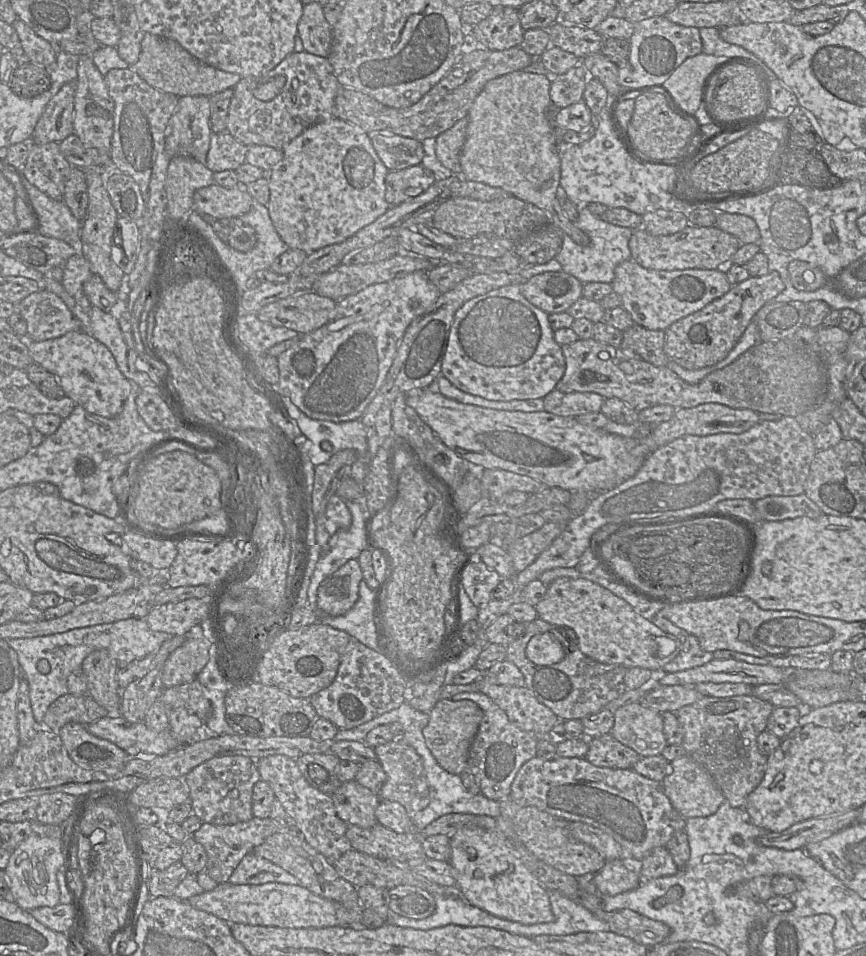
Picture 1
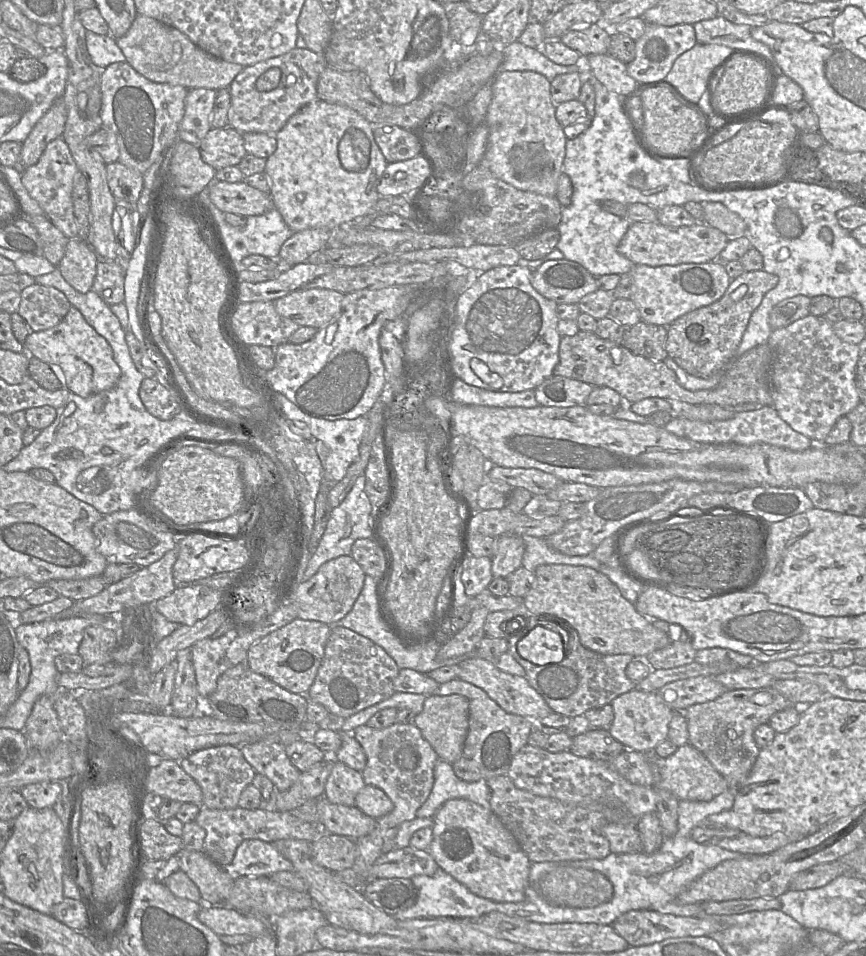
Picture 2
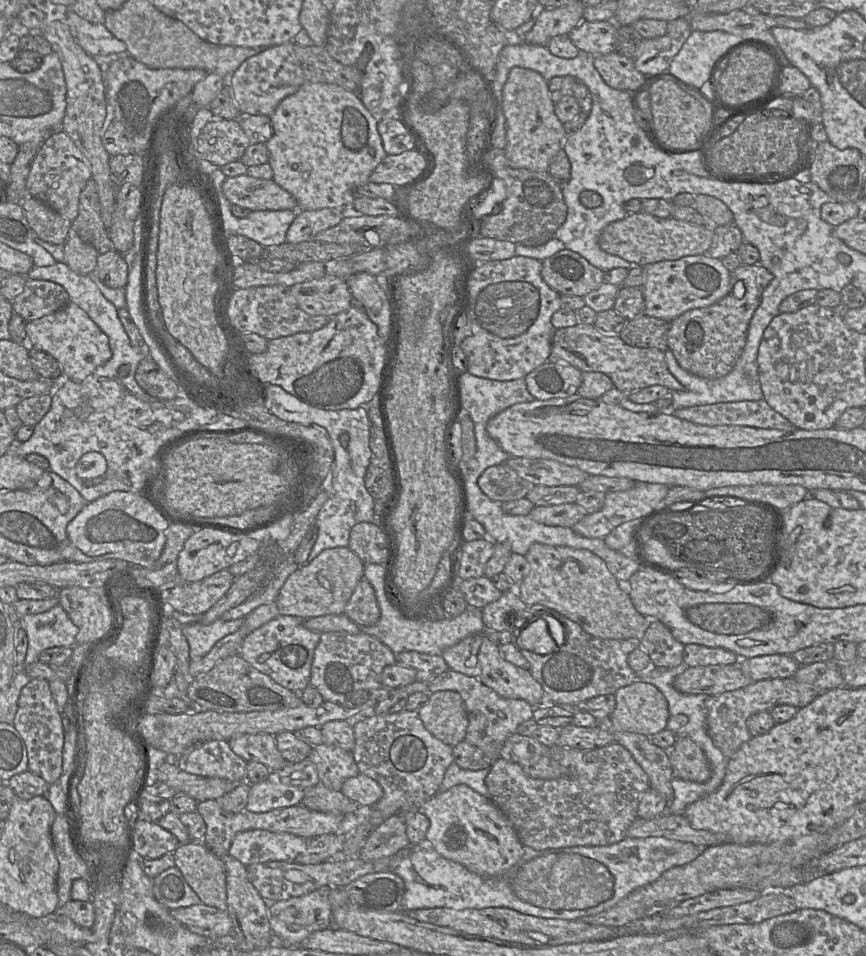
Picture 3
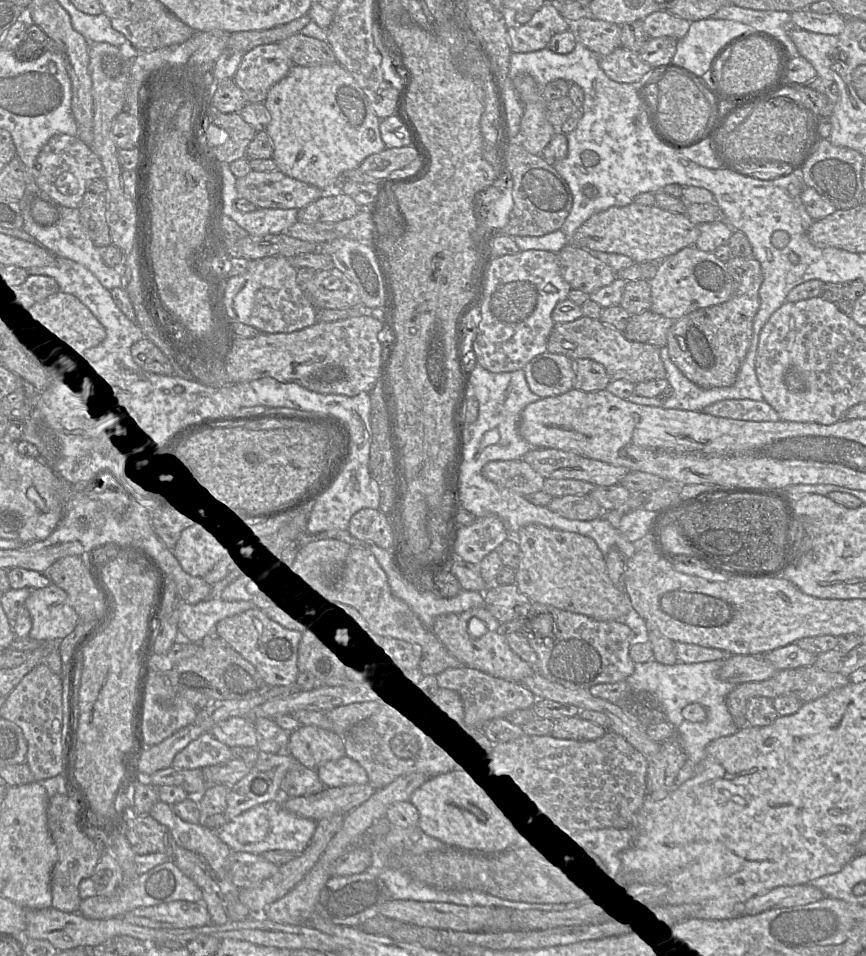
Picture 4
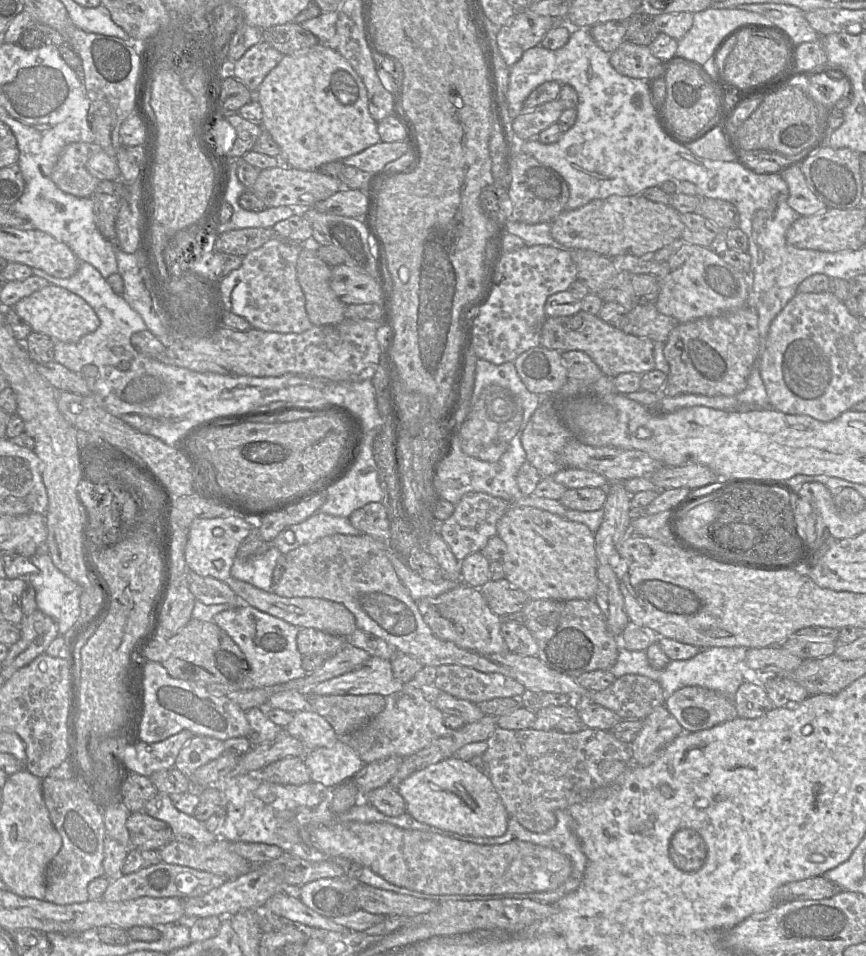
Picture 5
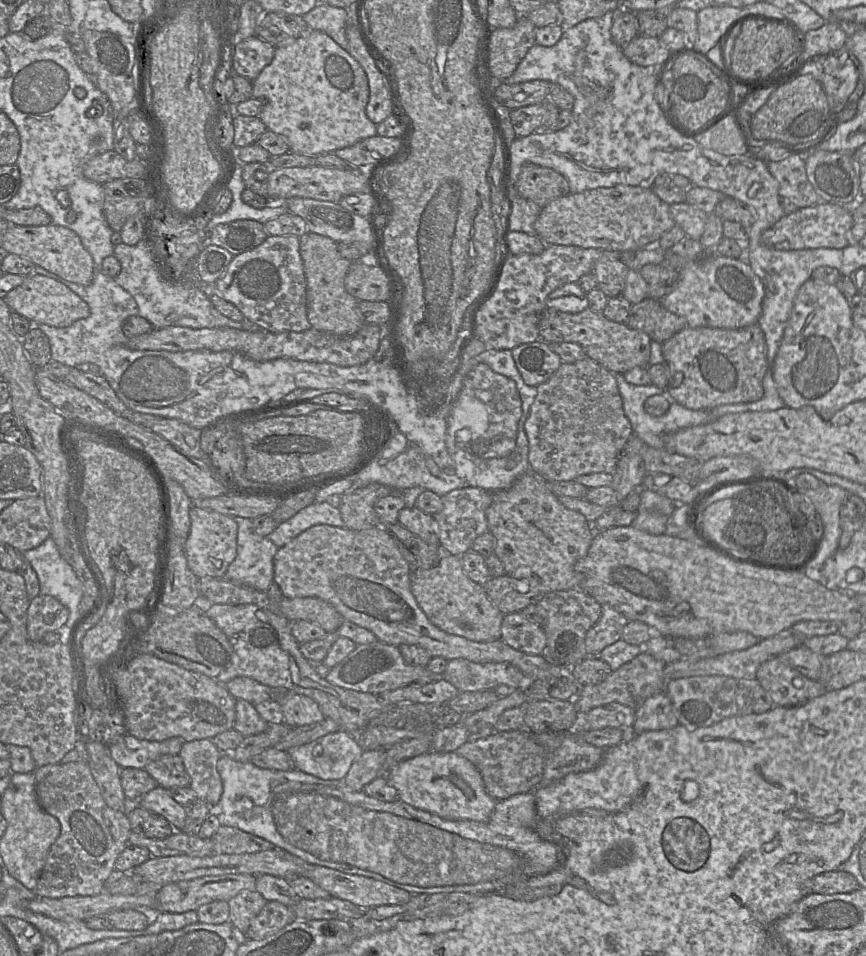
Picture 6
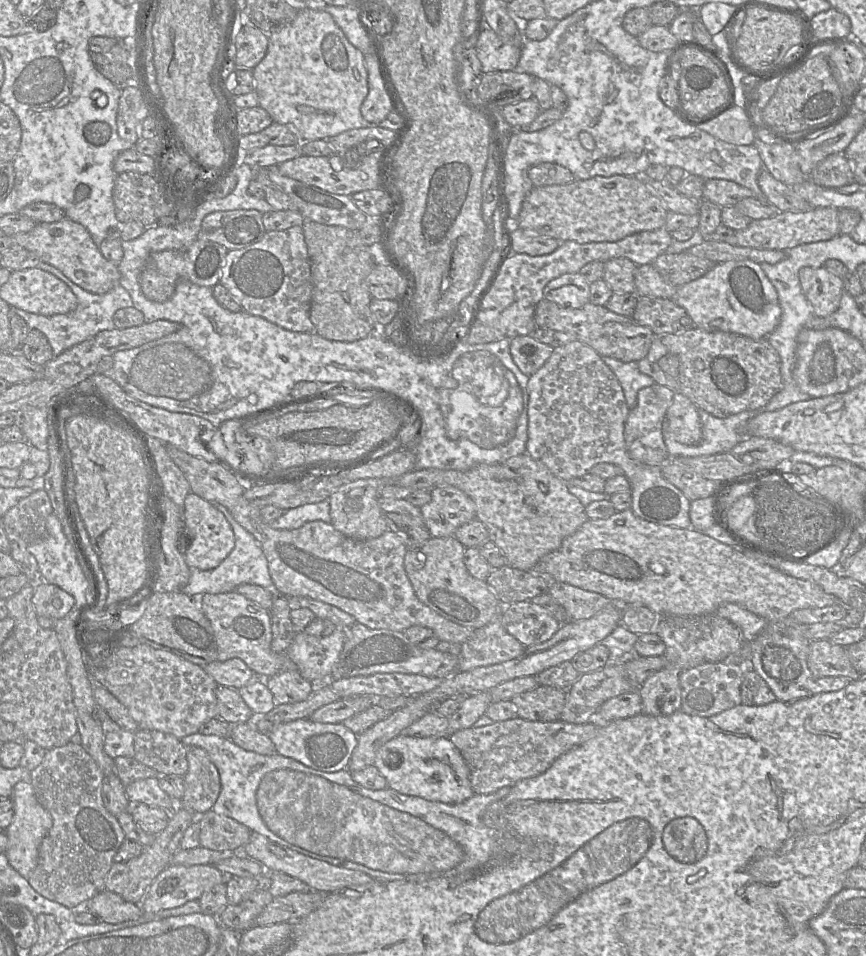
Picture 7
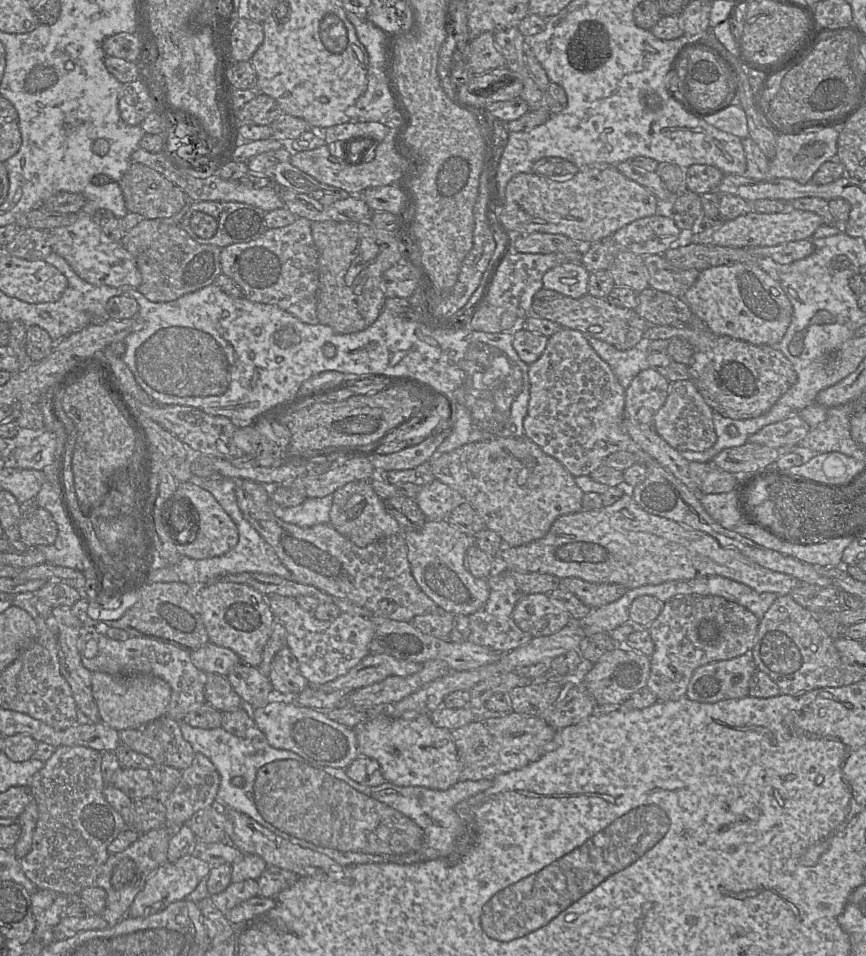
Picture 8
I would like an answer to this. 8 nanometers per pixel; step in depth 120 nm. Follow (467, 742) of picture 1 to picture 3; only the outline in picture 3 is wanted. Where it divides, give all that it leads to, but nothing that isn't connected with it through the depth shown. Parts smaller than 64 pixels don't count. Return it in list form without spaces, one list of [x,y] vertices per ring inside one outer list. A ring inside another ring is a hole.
[[[458,692],[430,694],[418,714],[424,727],[445,744],[455,747],[465,740],[469,720],[465,703]]]

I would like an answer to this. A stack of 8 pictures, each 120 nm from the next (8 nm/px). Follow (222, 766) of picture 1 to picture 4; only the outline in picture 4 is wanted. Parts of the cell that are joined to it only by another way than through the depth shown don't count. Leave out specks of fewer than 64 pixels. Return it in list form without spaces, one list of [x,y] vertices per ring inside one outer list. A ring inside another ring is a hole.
[[[211,733],[201,735],[178,753],[173,761],[176,769],[204,769],[234,759],[232,749]]]

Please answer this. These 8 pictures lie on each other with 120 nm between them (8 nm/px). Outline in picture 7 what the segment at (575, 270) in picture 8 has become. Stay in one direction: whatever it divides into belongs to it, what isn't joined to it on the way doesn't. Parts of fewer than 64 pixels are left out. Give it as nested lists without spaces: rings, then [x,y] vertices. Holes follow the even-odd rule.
[[[580,272],[564,274],[545,286],[543,296],[562,307],[581,308],[590,300],[590,283]]]

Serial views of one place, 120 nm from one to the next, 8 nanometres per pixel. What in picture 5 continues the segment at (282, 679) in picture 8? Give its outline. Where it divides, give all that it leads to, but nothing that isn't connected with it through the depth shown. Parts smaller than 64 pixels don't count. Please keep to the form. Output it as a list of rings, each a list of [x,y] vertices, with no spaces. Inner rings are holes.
[[[315,711],[293,713],[293,719],[285,729],[303,743],[305,753],[320,747],[330,747],[339,740],[329,722]]]

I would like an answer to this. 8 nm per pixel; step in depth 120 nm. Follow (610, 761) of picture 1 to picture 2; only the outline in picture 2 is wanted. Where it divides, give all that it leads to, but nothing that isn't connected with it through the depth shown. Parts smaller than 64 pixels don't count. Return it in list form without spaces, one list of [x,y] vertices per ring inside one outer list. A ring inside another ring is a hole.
[[[592,729],[572,738],[569,752],[578,757],[610,762],[624,750],[609,729]]]

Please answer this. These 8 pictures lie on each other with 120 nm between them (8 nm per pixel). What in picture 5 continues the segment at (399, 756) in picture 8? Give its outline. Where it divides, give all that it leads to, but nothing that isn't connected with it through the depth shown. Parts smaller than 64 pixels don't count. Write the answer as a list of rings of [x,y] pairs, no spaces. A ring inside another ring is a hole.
[[[452,756],[407,777],[396,789],[415,820],[457,834],[499,837],[505,834],[508,813],[487,774],[472,761]]]

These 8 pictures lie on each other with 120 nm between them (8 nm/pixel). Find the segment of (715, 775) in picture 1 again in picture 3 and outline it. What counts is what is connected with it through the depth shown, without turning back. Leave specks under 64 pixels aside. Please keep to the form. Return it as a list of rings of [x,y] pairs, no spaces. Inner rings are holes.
[[[789,677],[760,680],[737,690],[708,696],[705,701],[707,732],[714,745],[729,758],[752,737],[747,726],[747,719],[751,715],[760,711],[770,711],[773,707],[783,704],[803,708],[819,694],[820,692],[812,685]]]

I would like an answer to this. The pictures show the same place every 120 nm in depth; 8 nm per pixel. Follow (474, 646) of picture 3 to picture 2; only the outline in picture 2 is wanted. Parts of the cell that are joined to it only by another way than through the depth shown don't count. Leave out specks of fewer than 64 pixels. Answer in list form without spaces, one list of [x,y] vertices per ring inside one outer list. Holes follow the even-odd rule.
[[[478,656],[466,658],[458,666],[459,679],[483,689],[507,713],[530,718],[536,723],[554,712],[543,697],[531,687],[526,677],[503,672],[496,668],[492,661]]]

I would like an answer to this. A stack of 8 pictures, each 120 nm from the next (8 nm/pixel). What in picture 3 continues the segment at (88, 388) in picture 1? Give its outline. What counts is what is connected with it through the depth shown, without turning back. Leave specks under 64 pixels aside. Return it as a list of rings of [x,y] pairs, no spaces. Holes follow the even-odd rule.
[[[70,302],[62,309],[26,323],[27,344],[50,354],[60,364],[65,379],[80,383],[91,375],[98,367],[108,362],[112,356],[108,337],[76,304]]]

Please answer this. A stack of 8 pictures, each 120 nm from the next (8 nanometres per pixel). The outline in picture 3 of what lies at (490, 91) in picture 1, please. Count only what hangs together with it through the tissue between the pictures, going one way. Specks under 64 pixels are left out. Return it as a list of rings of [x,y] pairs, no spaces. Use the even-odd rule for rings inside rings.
[[[513,67],[502,91],[502,111],[506,119],[505,157],[512,168],[547,172],[554,156],[563,149],[566,138],[550,99],[548,82],[536,71]]]

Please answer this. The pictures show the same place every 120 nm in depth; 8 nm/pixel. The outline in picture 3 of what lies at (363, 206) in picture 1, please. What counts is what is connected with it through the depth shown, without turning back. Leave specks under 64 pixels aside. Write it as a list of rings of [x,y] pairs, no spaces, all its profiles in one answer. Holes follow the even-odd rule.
[[[305,81],[294,94],[287,96],[279,103],[274,113],[270,116],[270,120],[272,123],[273,134],[272,137],[266,142],[266,146],[268,150],[268,163],[273,170],[273,180],[296,199],[298,203],[298,210],[350,208],[350,204],[354,198],[354,191],[358,187],[369,182],[371,173],[387,156],[377,128],[378,118],[364,106],[356,93],[345,90],[344,88],[334,84]]]

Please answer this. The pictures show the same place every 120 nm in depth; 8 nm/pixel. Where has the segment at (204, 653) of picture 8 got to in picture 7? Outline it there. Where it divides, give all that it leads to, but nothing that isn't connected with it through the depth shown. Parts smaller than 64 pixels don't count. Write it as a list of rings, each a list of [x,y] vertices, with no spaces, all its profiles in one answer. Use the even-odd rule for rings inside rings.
[[[231,658],[225,661],[215,660],[202,667],[218,685],[239,689],[258,677],[244,661]]]

